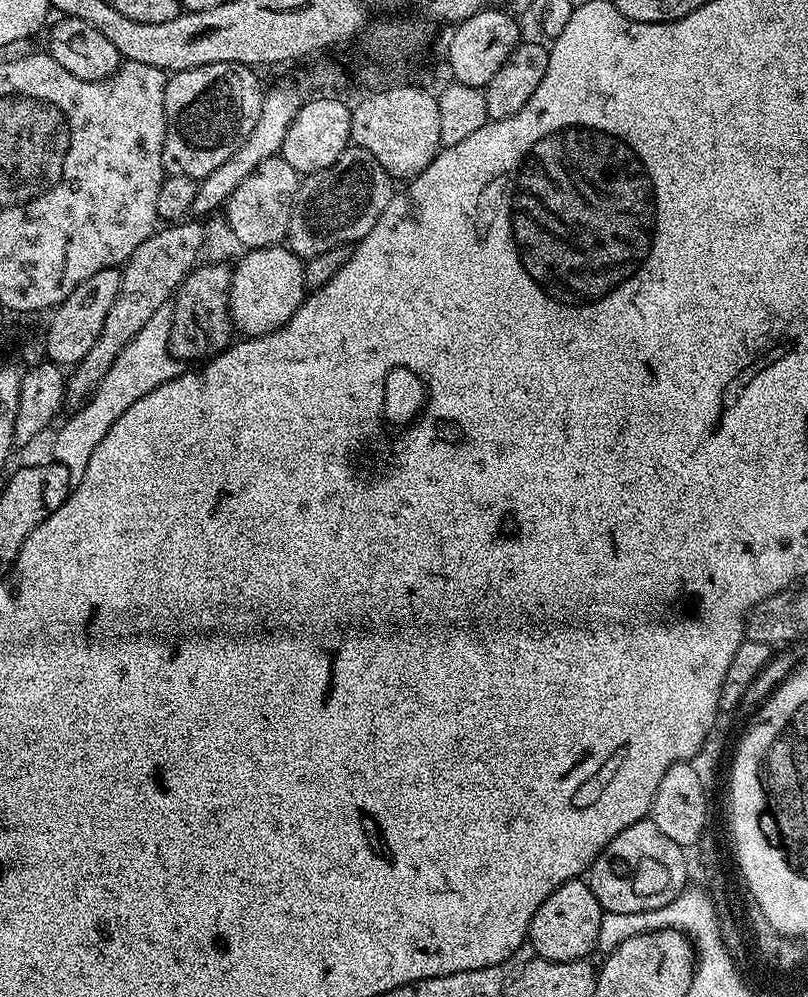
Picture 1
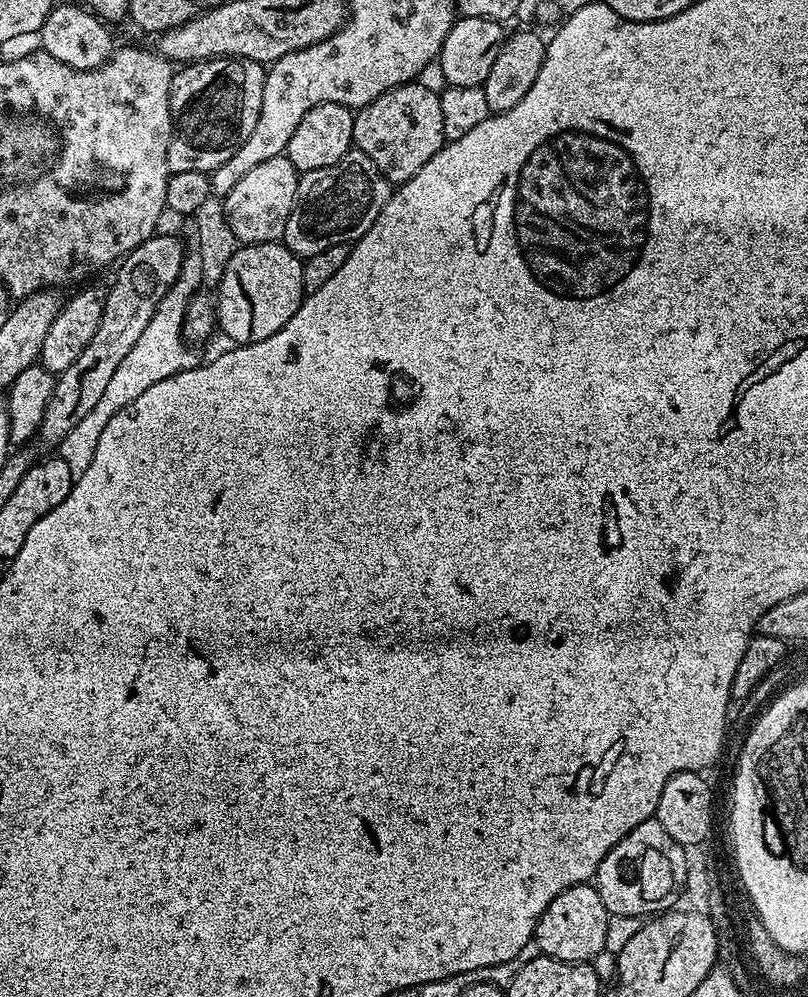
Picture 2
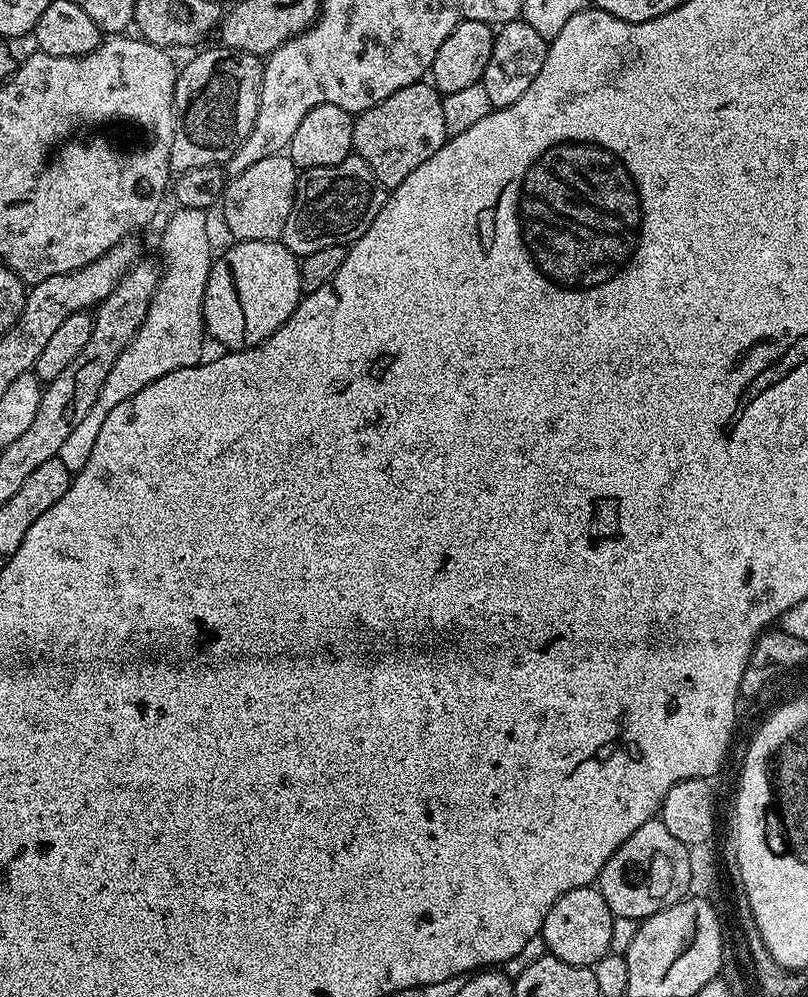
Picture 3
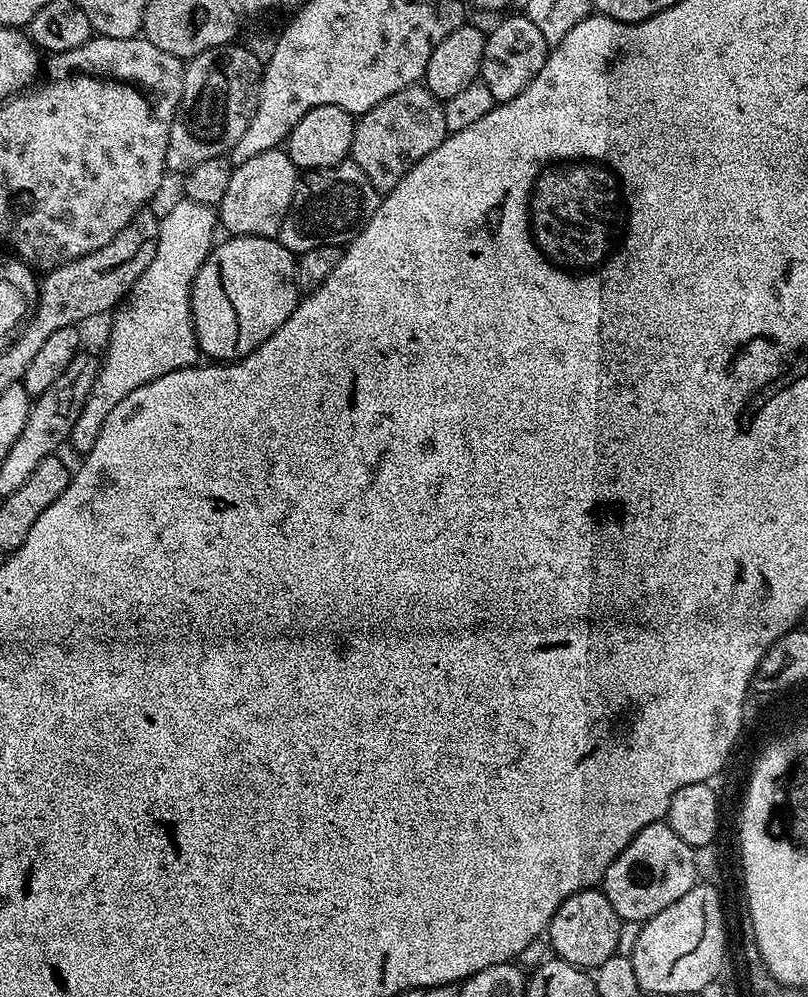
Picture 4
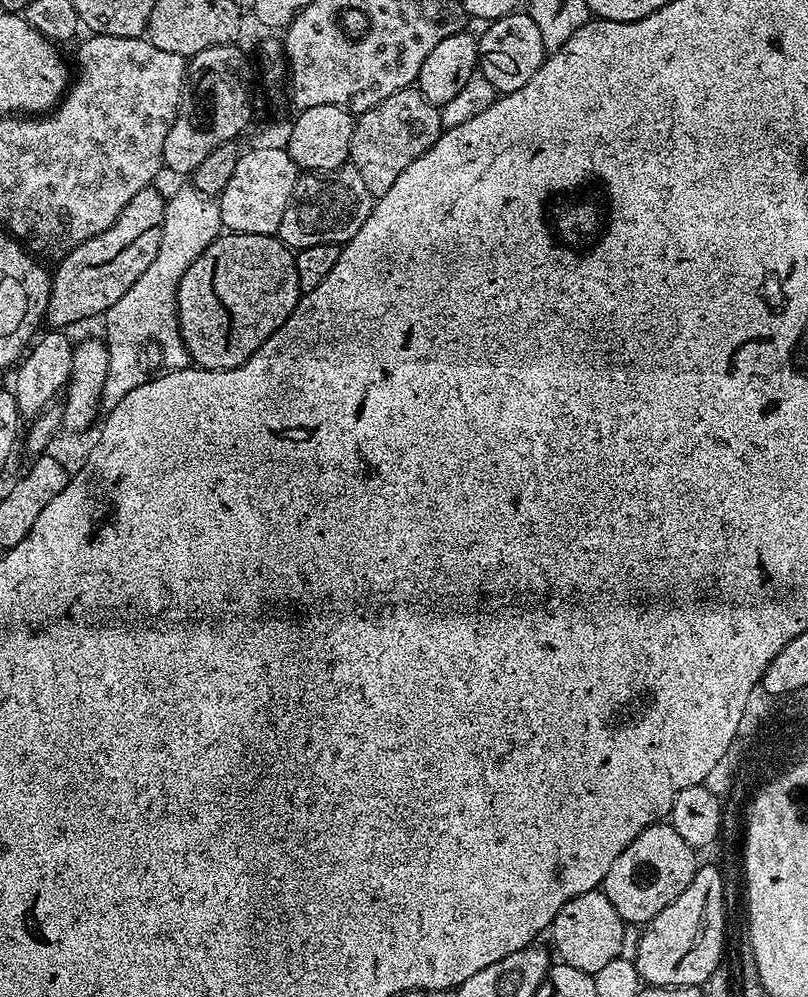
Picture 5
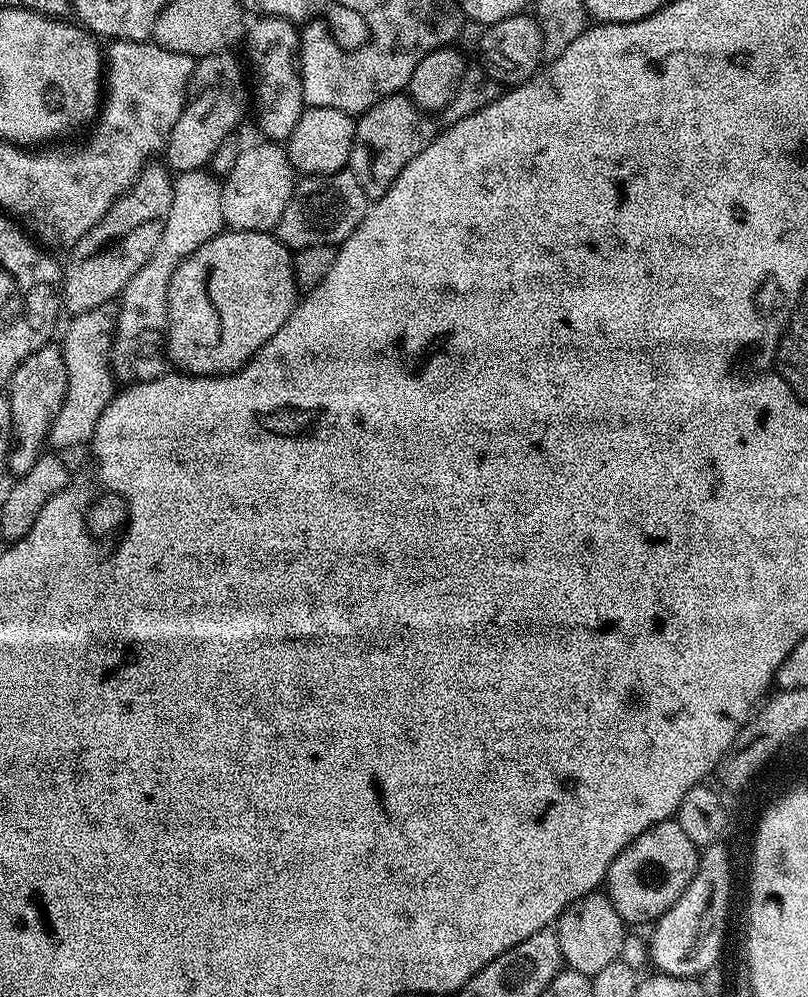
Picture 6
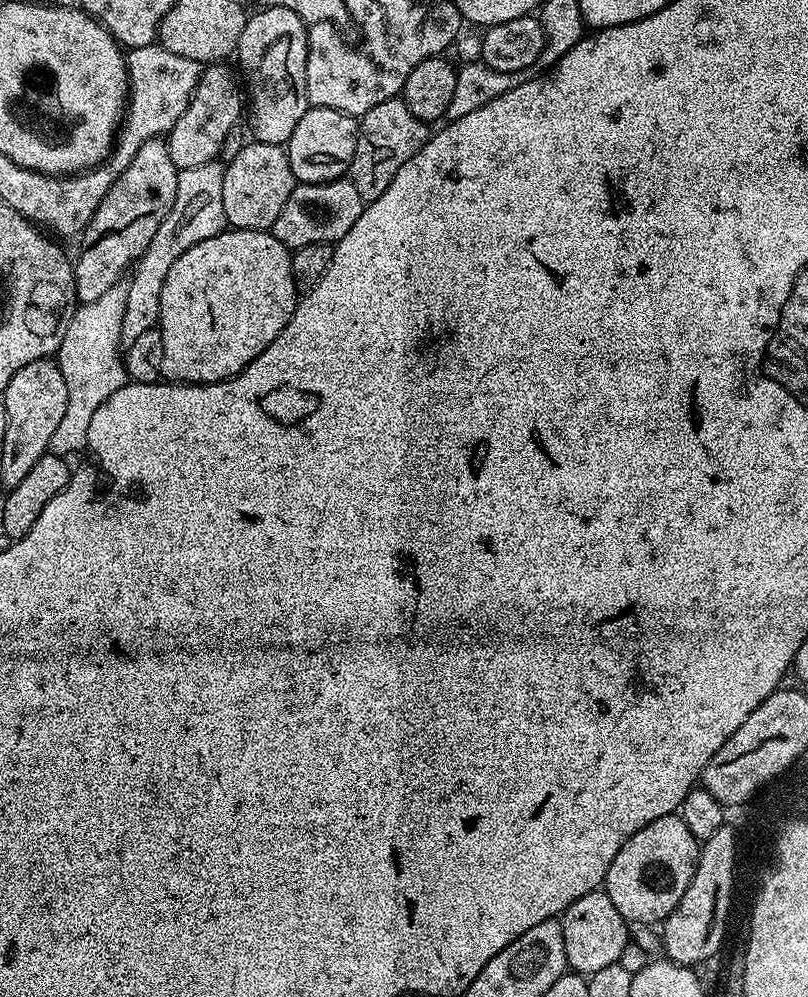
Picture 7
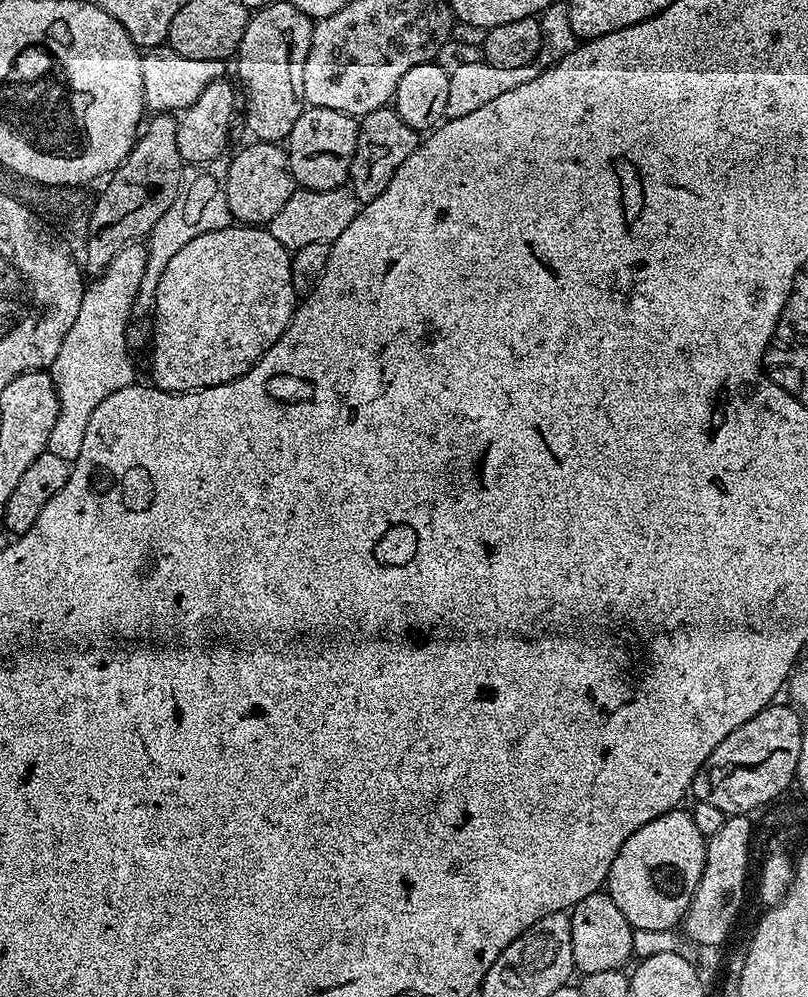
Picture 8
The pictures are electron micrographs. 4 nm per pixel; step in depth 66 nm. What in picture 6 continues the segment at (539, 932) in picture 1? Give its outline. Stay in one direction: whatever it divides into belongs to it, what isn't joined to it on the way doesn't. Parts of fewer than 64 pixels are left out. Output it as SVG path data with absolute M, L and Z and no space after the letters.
M594 891L571 904L556 921L554 931L562 950L563 963L571 971L593 978L600 970L605 970L606 966L620 959L626 925L607 895Z

